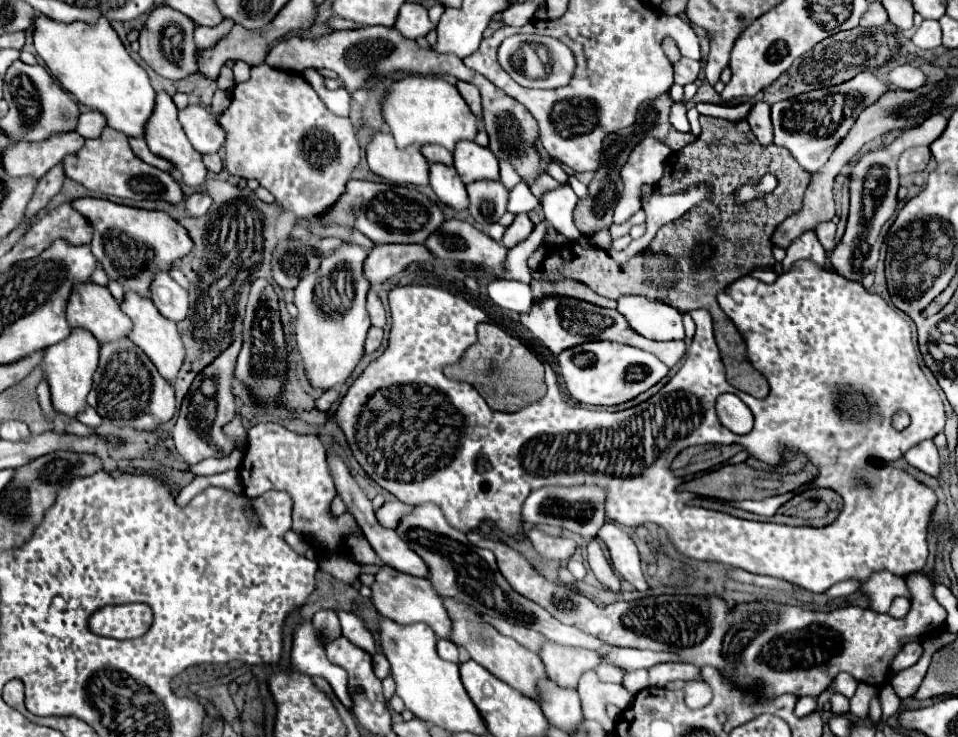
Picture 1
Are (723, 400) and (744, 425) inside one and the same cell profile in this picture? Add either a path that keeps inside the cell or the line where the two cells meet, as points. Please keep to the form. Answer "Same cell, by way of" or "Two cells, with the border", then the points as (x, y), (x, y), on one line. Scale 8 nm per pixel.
Same cell, by way of (734, 412)

